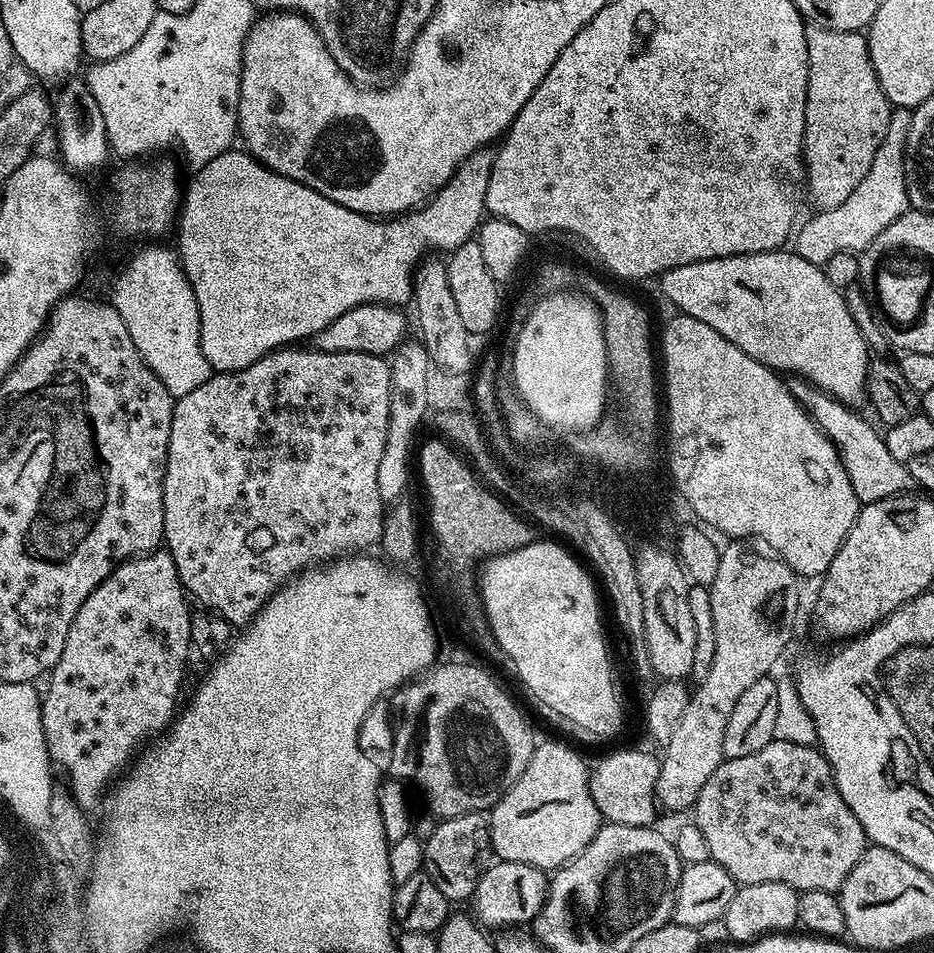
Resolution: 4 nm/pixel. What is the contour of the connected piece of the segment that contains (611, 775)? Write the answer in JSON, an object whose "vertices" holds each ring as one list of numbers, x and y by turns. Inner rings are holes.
{"vertices":[[636,748,612,752,602,757,596,765,593,763,588,774,588,785,601,817,609,824,649,827,658,813,656,783,659,773,659,759]]}

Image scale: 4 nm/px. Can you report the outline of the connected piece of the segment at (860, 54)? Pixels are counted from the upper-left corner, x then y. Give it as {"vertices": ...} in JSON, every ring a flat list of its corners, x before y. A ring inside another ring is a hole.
{"vertices":[[806,22,807,102,804,119,804,162,806,185,815,209,834,209,854,192,868,174,872,160,884,140,893,107,885,98,872,60,869,58,867,37,861,32,831,31,829,28]]}

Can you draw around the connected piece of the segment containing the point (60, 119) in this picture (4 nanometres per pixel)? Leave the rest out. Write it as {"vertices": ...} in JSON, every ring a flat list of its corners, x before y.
{"vertices":[[83,79,68,80,54,92,54,127,59,144,59,159,65,168,73,174,96,172,110,157,106,122,102,122,102,110,94,102,88,85]]}

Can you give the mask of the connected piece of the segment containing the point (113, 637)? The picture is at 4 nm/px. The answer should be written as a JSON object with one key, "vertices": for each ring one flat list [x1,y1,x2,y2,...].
{"vertices":[[166,550,146,552,142,556,134,556,132,559,124,561,97,586,94,594,90,594,90,598,86,598,86,602,82,602,82,610,78,610,78,614,70,626,70,634,66,634,66,646,62,649,62,658,58,658,58,662,52,667,50,675,47,677,47,680,49,679,48,689,43,689,41,706,42,726,49,758,57,769,60,767,64,771,64,776,68,779,67,791,81,808,91,810,99,802,100,795,102,795,102,800,113,781,131,765,137,753,145,747,146,741,149,738,159,737,177,715,176,699,180,696,180,683,183,682,184,671,188,668,188,652,190,654,193,651,191,642,193,613,190,609,188,610,188,604,190,605,190,600,183,586,180,585,174,558]]}

